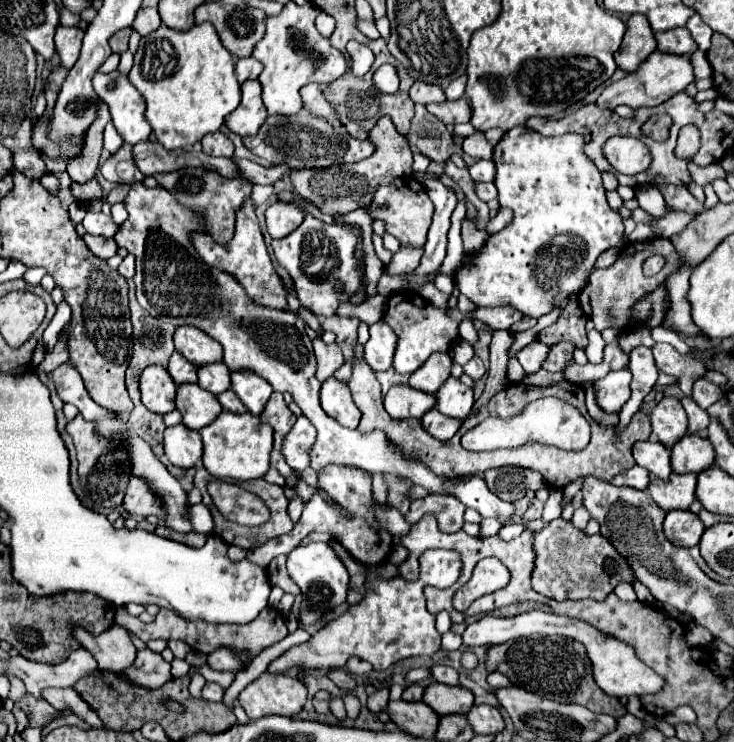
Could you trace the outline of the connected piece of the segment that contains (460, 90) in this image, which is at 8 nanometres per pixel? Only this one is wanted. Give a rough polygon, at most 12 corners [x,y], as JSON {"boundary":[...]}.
{"boundary":[[460,75],[446,87],[448,99],[464,97],[466,75]]}

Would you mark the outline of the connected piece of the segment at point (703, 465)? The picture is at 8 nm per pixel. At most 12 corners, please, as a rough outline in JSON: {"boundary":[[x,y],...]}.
{"boundary":[[686,435],[670,449],[676,473],[714,465],[712,443]]}

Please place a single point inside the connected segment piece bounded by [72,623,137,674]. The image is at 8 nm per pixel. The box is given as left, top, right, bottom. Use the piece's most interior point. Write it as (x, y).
(114, 650)

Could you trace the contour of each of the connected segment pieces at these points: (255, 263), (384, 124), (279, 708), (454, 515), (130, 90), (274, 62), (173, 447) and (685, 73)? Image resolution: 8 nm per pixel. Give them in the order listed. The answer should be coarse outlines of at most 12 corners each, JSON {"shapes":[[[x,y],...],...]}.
{"shapes":[[[252,201],[228,245],[190,233],[200,259],[232,275],[260,307],[288,309]],[[390,117],[370,129],[360,163],[292,171],[322,213],[350,213],[380,185],[412,175],[408,139]],[[262,673],[238,695],[250,719],[294,717],[306,685]],[[452,495],[412,501],[404,515],[414,525],[436,513],[444,533],[464,525],[466,507]],[[118,71],[96,73],[124,143],[148,141],[144,99]],[[290,1],[252,55],[268,115],[296,115],[300,87],[348,69],[316,31],[320,9]],[[186,425],[164,431],[170,463],[190,469],[202,457],[198,431]],[[654,51],[600,109],[656,107],[694,81],[688,55]]]}

